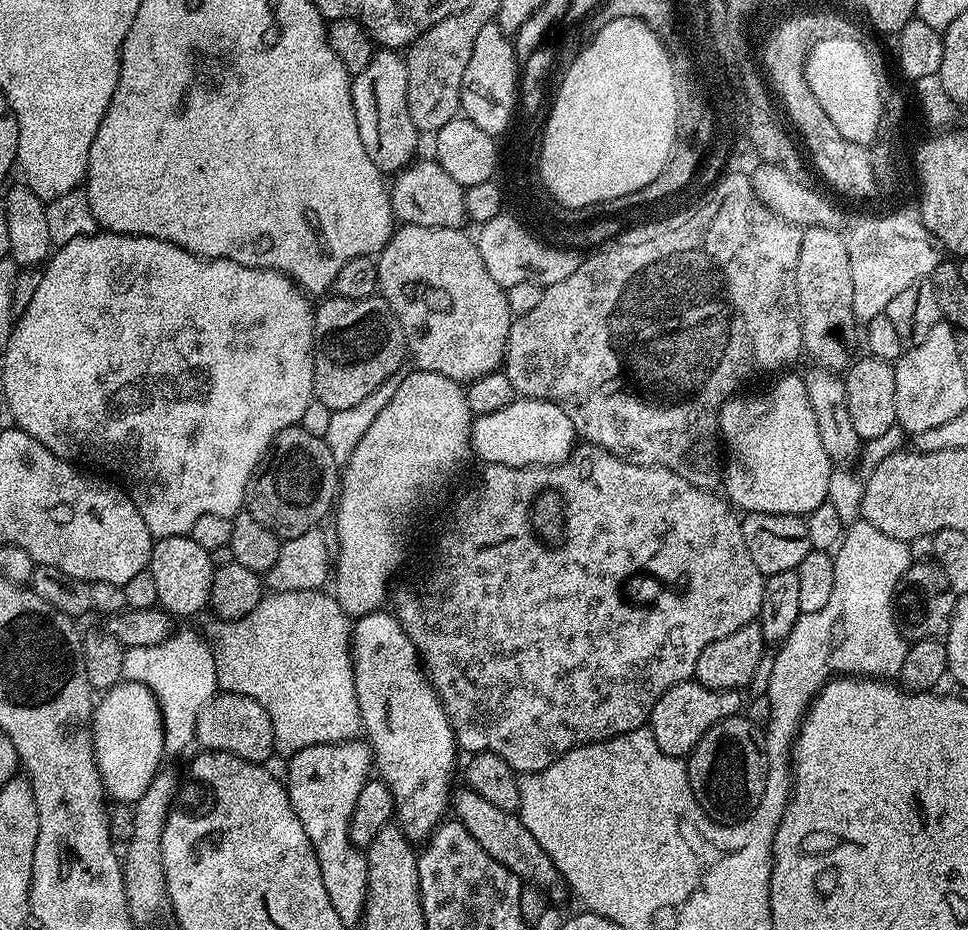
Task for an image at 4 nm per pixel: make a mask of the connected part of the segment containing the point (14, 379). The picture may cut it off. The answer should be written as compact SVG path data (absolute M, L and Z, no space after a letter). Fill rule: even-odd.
M98 230L93 236L74 238L70 242L59 245L43 265L38 290L34 290L34 298L30 298L30 306L26 306L23 314L16 317L10 334L10 342L2 349L2 356L4 356L4 400L8 403L9 414L16 419L13 420L15 427L21 428L26 434L30 434L30 438L38 438L38 442L42 442L42 446L46 446L46 450L50 450L58 458L69 462L79 462L81 465L93 464L96 467L93 469L103 470L105 473L117 472L121 476L119 479L130 489L134 506L138 506L138 514L142 514L142 522L146 522L146 526L153 538L187 536L191 533L194 522L198 522L198 518L202 518L202 514L222 514L231 518L241 511L245 507L244 495L248 489L250 478L254 474L256 467L260 465L260 459L268 453L268 447L272 445L276 435L282 430L297 427L301 423L306 406L314 399L312 390L312 383L314 382L312 331L314 330L315 317L313 301L309 299L300 285L295 284L283 272L275 272L269 268L251 268L229 260L205 260L202 256L196 256L184 248L179 248L158 238L127 236L126 234L114 234L113 232Z

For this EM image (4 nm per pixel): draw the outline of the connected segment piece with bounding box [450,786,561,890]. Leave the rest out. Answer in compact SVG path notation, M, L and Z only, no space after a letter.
M461 788L461 792L459 789L450 801L455 819L459 820L462 826L466 826L470 834L474 834L474 842L478 842L478 846L482 846L482 850L486 850L490 858L502 862L502 866L511 870L520 881L531 882L541 890L549 890L548 888L561 883L560 872L554 862L550 862L550 854L546 854L546 850L538 846L534 834L526 830L517 813L498 810L498 806L486 802L486 798L482 798L473 788Z

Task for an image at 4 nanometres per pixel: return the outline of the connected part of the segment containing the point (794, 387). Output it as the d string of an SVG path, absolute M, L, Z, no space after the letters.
M777 375L772 388L761 396L737 394L720 408L720 435L726 449L722 488L727 499L745 513L807 517L828 498L834 465L818 438L803 375L788 375Z

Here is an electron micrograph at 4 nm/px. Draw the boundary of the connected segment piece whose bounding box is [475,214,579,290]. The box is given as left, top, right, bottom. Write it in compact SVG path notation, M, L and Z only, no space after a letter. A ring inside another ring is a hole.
M501 214L479 225L480 236L475 237L476 249L482 254L482 262L486 262L486 270L490 270L490 278L494 278L494 282L506 290L516 282L534 282L547 286L562 282L562 278L578 270L576 256L564 256L564 252L548 252L548 248L540 248L536 240L528 240L528 236L516 228L516 219L515 215Z

